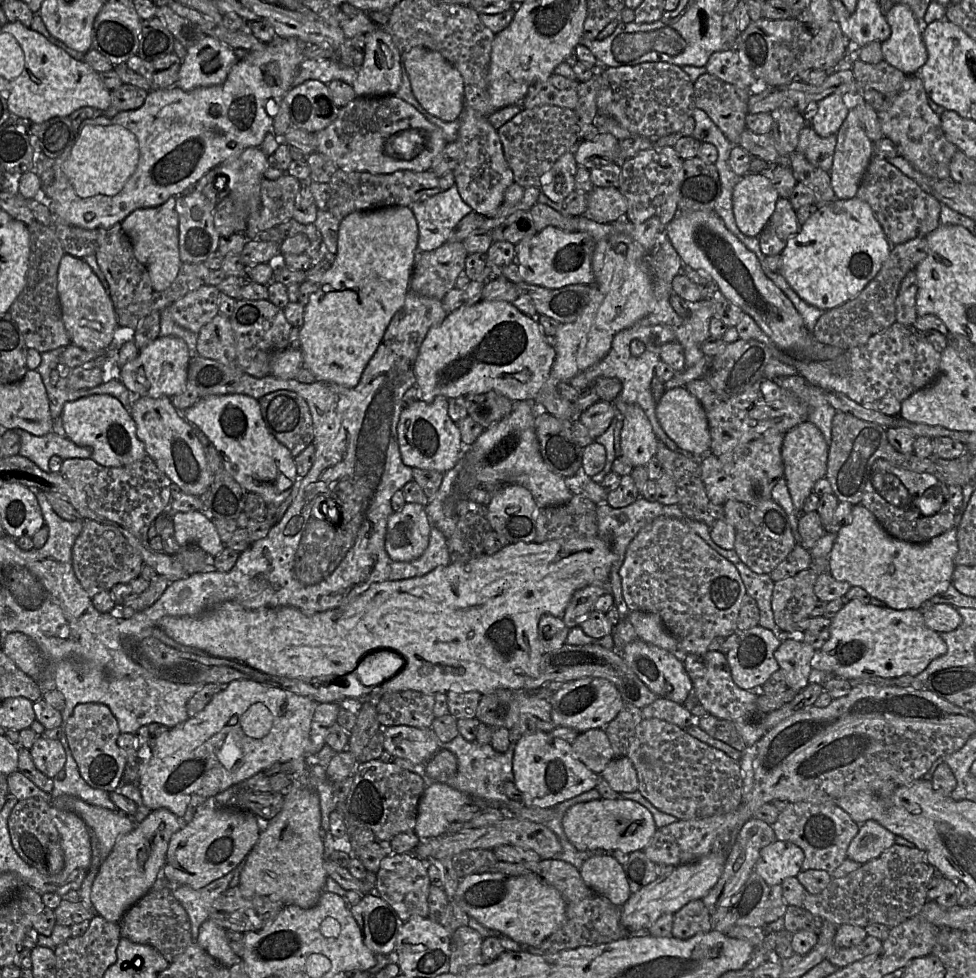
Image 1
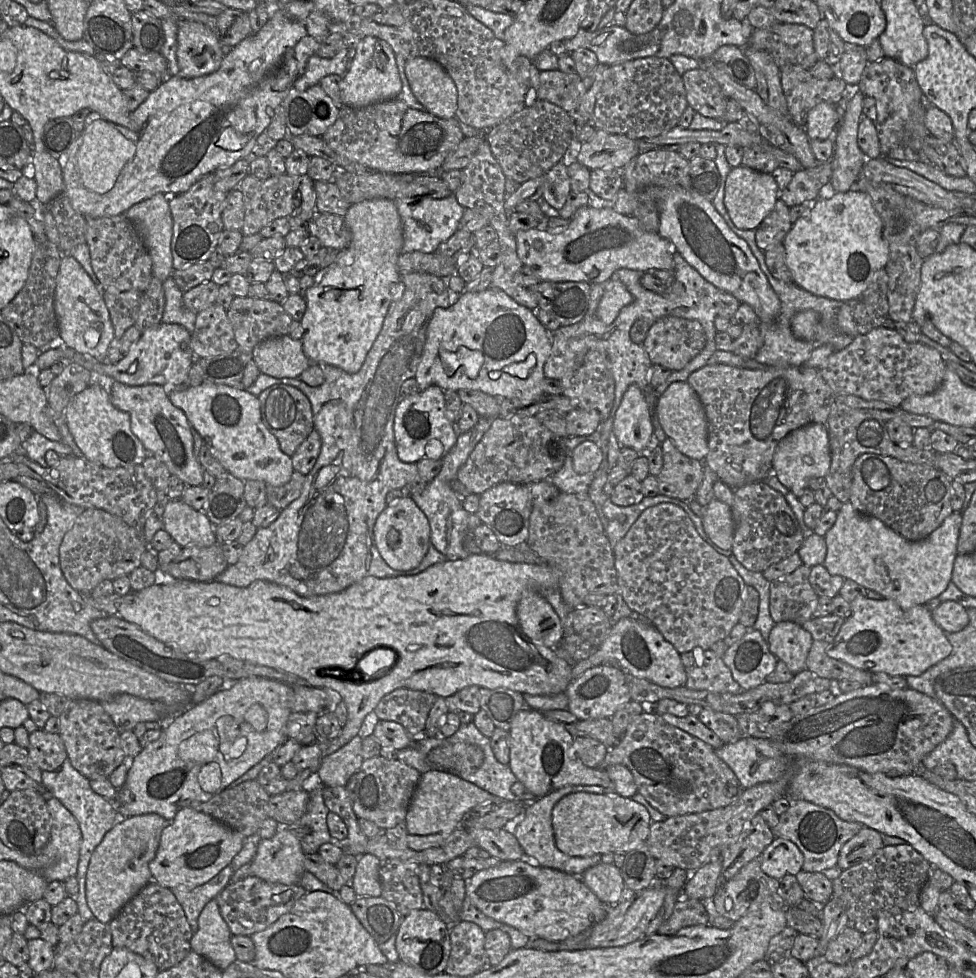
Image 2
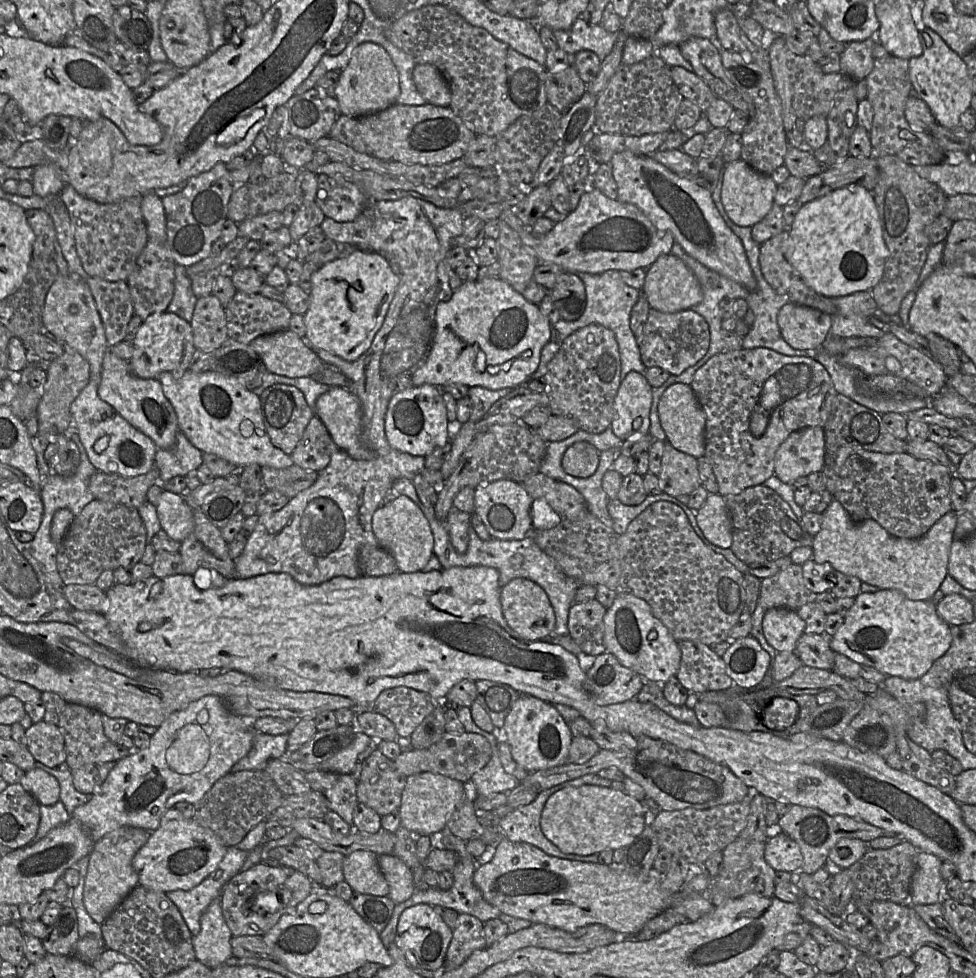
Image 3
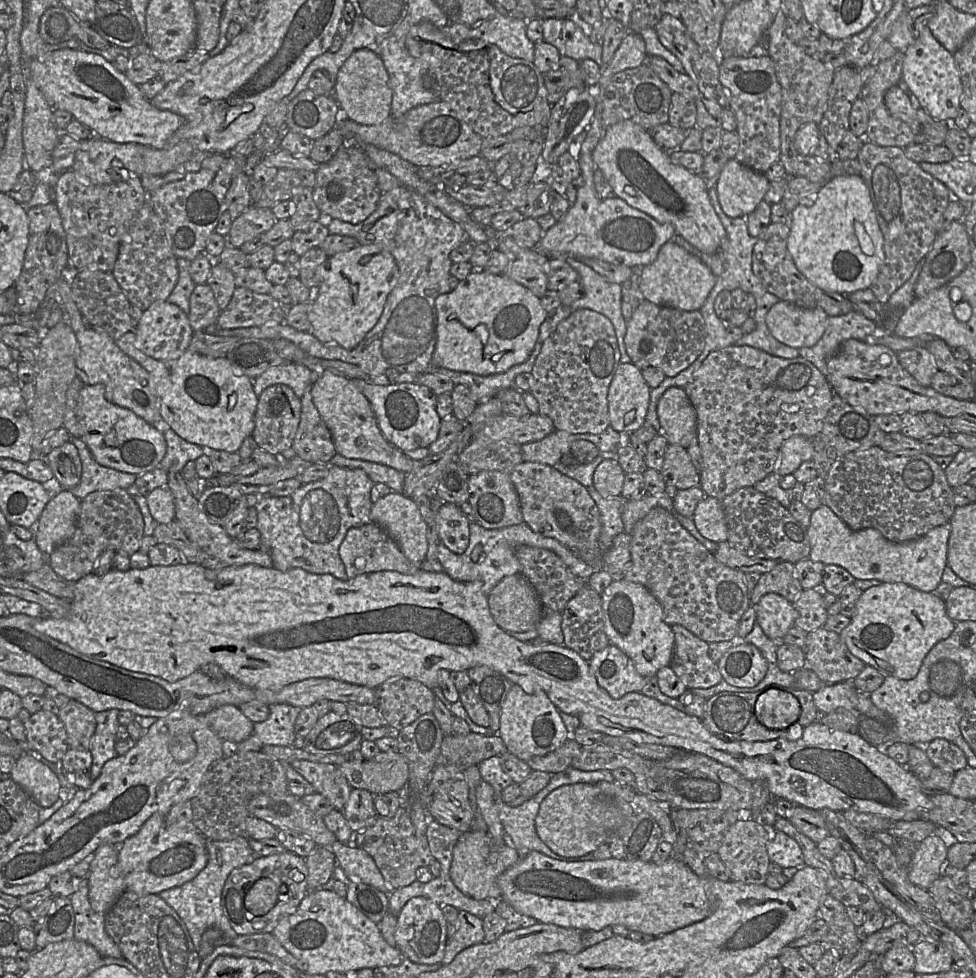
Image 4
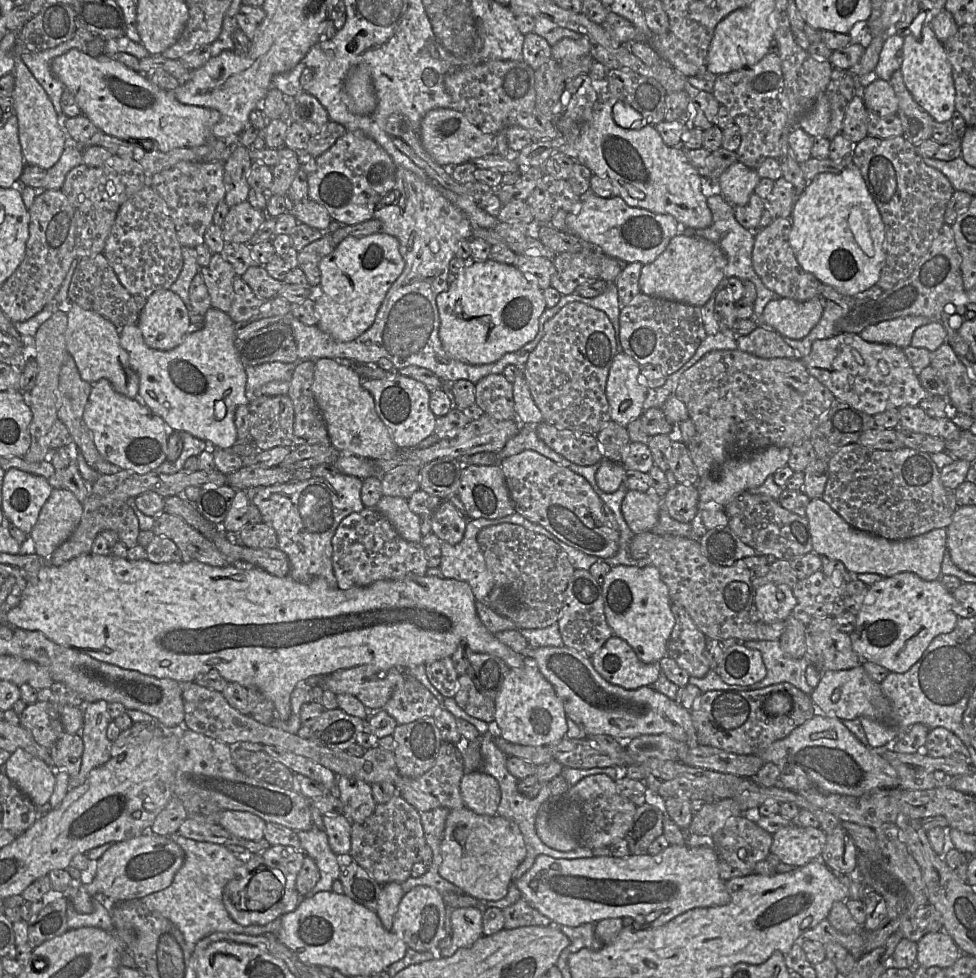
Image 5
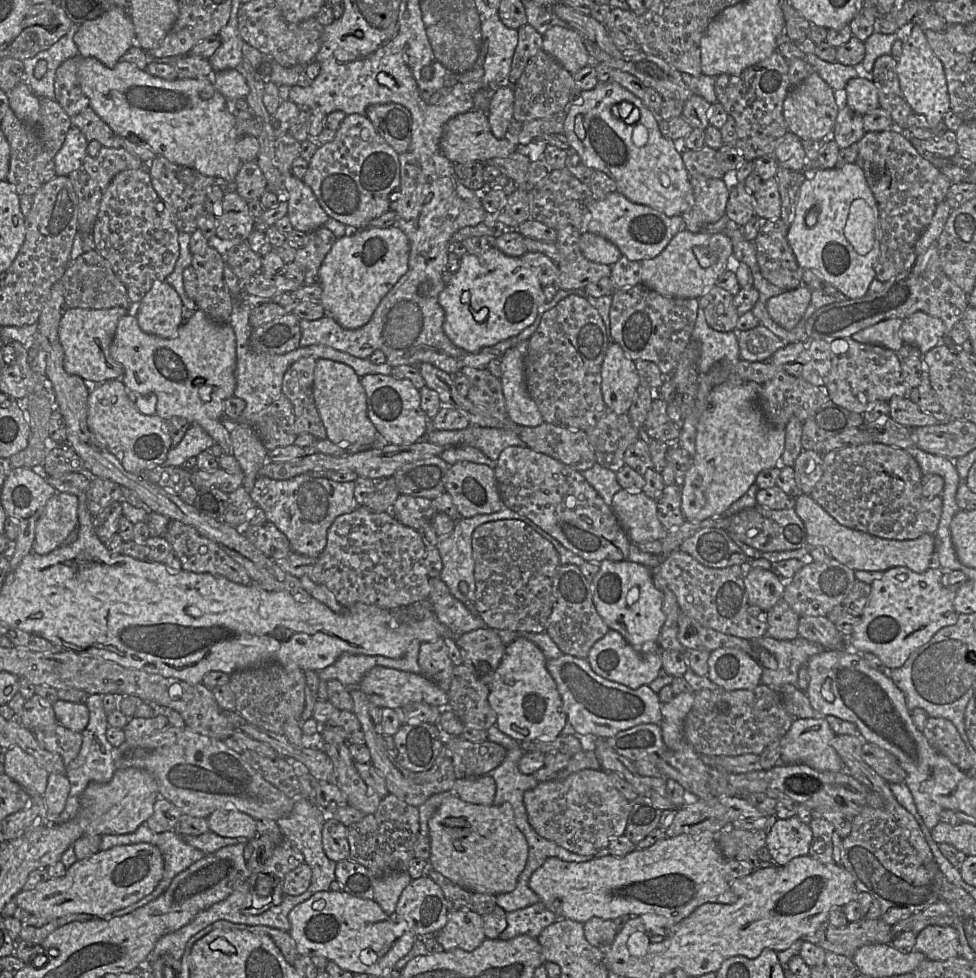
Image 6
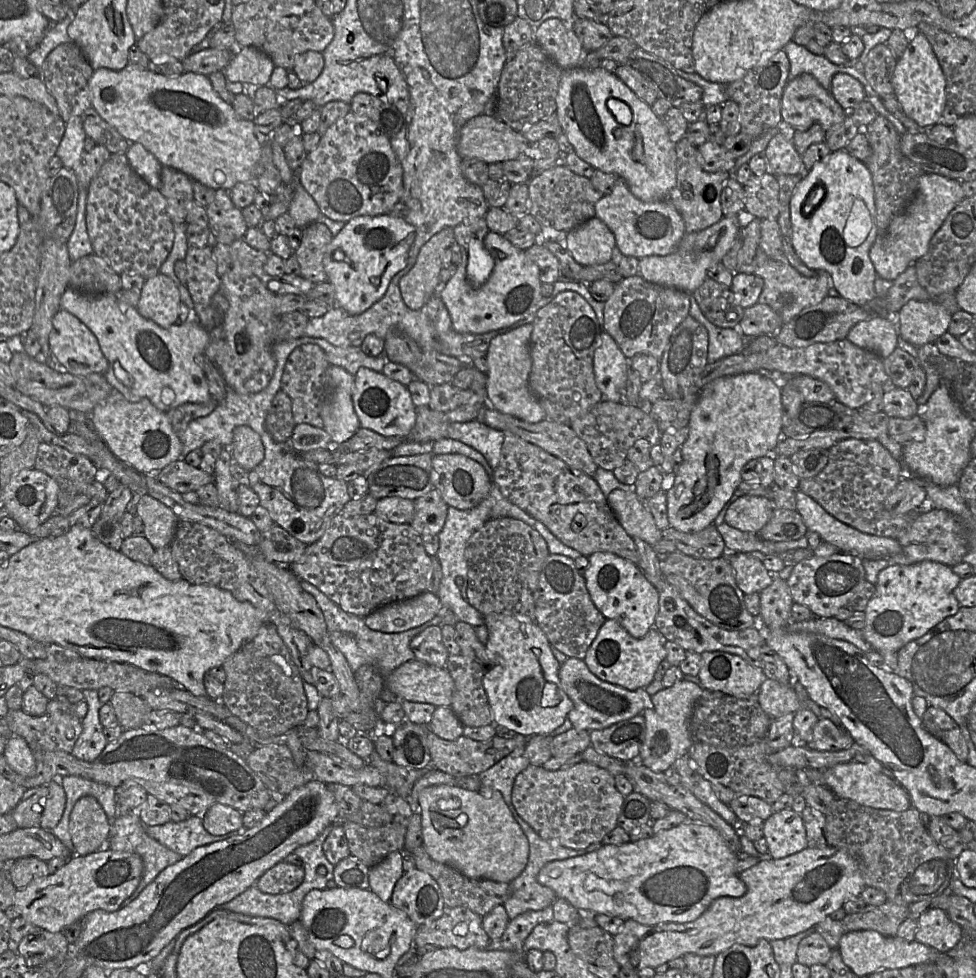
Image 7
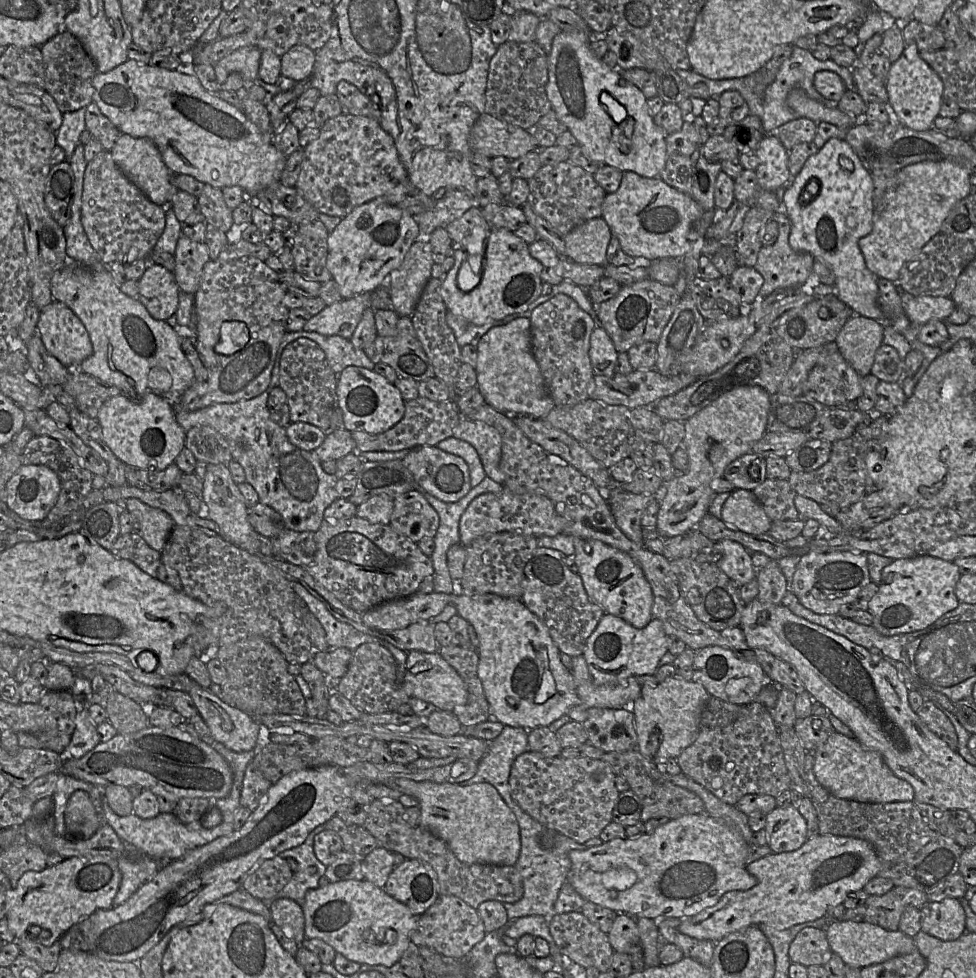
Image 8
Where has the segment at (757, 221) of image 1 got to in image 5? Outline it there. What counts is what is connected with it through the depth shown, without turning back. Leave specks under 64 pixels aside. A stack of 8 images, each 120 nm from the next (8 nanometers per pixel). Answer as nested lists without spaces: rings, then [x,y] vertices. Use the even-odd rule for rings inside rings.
[[[737,161],[720,176],[716,182],[719,194],[735,206],[744,206],[760,181],[755,169],[751,169]]]

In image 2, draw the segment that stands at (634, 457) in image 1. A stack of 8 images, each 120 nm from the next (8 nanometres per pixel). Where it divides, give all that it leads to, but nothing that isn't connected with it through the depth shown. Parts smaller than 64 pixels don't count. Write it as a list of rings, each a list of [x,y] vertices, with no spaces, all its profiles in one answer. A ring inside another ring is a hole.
[[[635,384],[630,385],[623,395],[615,413],[613,432],[621,446],[639,453],[648,450],[653,426],[645,394]]]

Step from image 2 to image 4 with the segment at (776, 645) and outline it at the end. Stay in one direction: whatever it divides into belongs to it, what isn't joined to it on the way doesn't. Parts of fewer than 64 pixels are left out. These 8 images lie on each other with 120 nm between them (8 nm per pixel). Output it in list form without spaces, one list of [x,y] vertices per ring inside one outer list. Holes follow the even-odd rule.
[[[767,593],[755,605],[757,623],[763,632],[780,643],[799,616],[793,603],[776,593]]]

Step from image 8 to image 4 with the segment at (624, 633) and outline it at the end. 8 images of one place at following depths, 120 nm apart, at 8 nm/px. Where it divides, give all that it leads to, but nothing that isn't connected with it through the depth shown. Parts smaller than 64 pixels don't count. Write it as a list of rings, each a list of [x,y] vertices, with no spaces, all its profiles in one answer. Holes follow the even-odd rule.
[[[613,644],[595,652],[588,663],[598,685],[614,699],[631,692],[640,692],[648,682],[648,678],[638,673],[632,659]]]

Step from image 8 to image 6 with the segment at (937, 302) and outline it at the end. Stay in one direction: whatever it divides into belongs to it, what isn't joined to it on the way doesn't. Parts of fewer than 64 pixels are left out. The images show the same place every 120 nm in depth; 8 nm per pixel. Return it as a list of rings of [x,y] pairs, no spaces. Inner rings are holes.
[[[917,311],[903,319],[900,335],[905,344],[916,346],[922,355],[925,355],[942,343],[945,330],[945,324],[941,319]]]

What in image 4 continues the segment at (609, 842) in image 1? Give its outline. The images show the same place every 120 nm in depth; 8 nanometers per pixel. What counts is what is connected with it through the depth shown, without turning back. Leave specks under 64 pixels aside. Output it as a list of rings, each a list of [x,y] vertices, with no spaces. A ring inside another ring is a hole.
[[[576,783],[561,786],[541,802],[535,819],[539,838],[556,854],[579,857],[593,853],[601,844],[621,837],[630,828],[638,810],[632,803],[605,797],[596,784]]]

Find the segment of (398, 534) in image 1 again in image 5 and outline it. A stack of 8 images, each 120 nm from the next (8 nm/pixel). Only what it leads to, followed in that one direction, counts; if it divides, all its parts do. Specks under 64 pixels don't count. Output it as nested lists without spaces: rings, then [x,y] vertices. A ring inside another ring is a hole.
[[[383,496],[376,508],[403,539],[421,544],[423,536],[420,529],[420,517],[410,510],[406,499]]]

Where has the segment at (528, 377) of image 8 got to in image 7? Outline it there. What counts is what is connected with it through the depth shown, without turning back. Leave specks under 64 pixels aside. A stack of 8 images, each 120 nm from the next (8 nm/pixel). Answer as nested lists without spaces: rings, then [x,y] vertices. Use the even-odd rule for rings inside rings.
[[[525,324],[504,334],[494,337],[485,355],[488,365],[487,400],[497,411],[511,415],[529,423],[546,419],[546,413],[529,387],[529,375],[532,367],[530,339],[532,324]]]

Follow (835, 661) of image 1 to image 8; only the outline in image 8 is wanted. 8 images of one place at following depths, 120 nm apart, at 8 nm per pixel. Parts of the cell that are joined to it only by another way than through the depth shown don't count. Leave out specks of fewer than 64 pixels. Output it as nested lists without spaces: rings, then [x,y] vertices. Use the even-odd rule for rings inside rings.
[[[932,556],[893,560],[891,564],[882,569],[878,591],[868,605],[867,610],[873,617],[872,626],[885,636],[911,633],[927,628],[959,605],[960,601],[955,595],[955,586],[960,576],[955,563]]]

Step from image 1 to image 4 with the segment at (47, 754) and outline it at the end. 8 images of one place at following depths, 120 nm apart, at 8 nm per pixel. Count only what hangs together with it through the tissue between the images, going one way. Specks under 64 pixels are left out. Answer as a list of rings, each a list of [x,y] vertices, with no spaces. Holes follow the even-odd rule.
[[[41,709],[23,724],[29,750],[52,763],[60,762],[69,749],[67,732],[60,718]]]

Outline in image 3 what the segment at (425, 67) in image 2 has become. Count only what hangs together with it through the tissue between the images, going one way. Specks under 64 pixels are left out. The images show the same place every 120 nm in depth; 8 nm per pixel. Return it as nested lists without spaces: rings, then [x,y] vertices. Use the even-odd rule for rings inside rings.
[[[416,64],[413,69],[413,81],[427,103],[449,107],[450,89],[440,71],[431,64]]]

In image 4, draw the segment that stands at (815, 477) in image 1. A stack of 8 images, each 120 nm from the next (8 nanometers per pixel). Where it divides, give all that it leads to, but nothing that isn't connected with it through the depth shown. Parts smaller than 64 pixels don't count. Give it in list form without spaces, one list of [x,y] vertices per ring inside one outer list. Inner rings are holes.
[[[802,435],[792,436],[780,447],[774,473],[780,476],[793,474],[803,462],[812,460],[813,454],[812,438]]]

